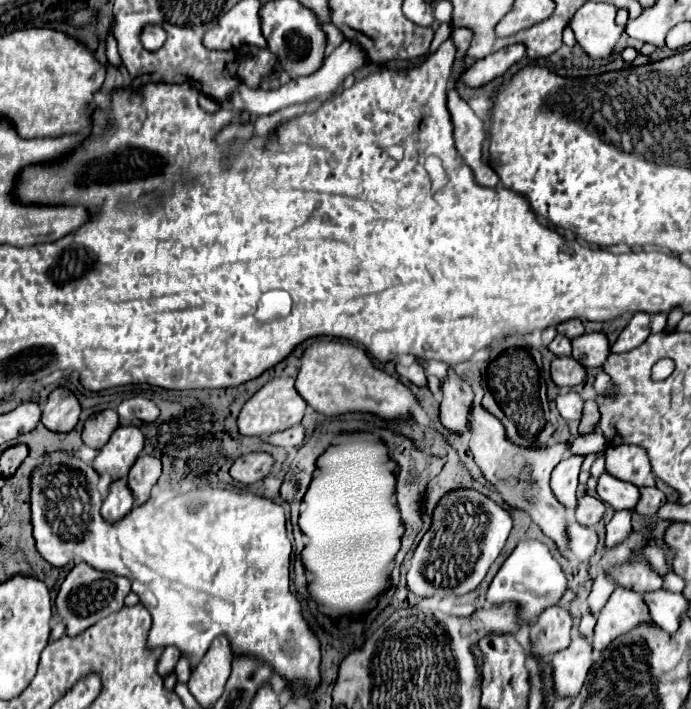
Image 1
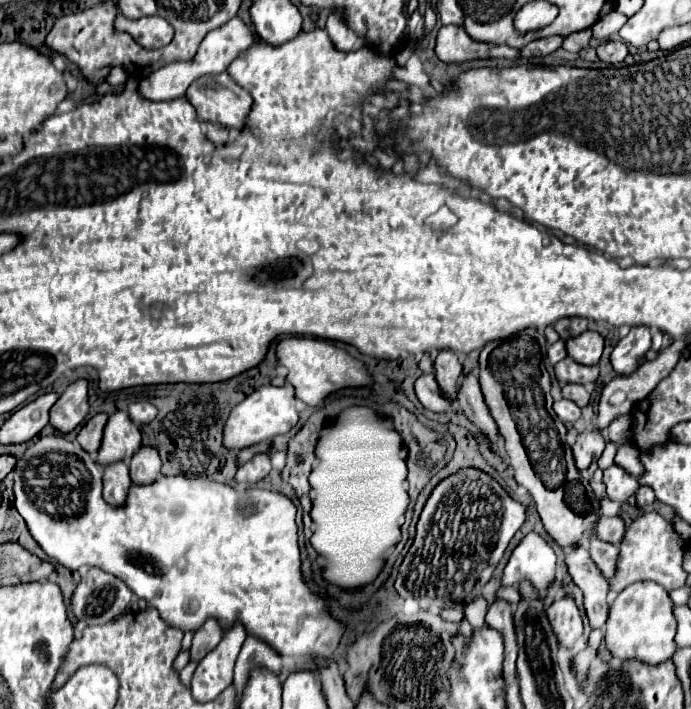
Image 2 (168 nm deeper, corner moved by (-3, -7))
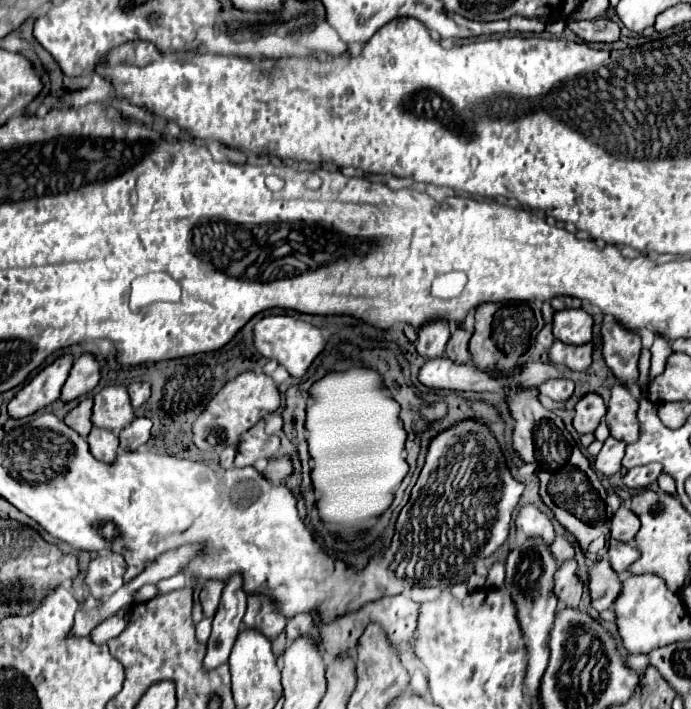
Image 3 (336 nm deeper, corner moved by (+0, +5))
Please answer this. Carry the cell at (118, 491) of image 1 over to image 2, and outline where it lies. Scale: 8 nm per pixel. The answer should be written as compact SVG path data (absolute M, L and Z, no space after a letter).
M117 462L111 466L105 466L103 474L103 498L111 506L123 506L127 500L127 492L131 488L129 468L125 462Z

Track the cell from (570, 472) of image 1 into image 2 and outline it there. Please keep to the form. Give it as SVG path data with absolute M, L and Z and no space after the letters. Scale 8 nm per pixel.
M585 432L577 438L575 446L573 446L573 458L575 458L575 466L579 466L579 470L587 470L591 466L591 462L597 462L601 452L605 448L605 438L601 432Z

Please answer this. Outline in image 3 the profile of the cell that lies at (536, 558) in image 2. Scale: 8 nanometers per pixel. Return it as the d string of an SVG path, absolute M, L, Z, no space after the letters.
M524 504L516 518L516 528L524 532L530 538L544 538L544 542L554 540L554 528L550 518L536 506L536 504Z

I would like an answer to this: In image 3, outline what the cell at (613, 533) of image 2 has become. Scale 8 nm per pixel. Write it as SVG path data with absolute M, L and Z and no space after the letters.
M620 506L618 512L614 514L612 522L610 522L612 538L618 540L618 542L632 542L636 532L638 532L638 528L640 528L640 520L626 506Z

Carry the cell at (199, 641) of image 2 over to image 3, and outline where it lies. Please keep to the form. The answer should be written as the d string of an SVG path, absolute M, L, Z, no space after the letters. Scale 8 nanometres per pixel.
M208 580L208 584L204 584L204 588L200 592L200 602L202 602L202 608L204 608L204 616L212 616L216 612L222 588L224 588L224 584L220 584L220 580Z

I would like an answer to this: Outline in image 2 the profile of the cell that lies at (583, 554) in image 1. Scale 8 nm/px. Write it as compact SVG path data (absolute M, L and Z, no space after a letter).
M593 538L591 544L589 544L589 554L591 554L591 560L595 560L597 568L601 570L601 574L605 578L611 578L613 572L615 572L615 562L617 562L619 548L615 548L613 544L607 544L599 538Z

